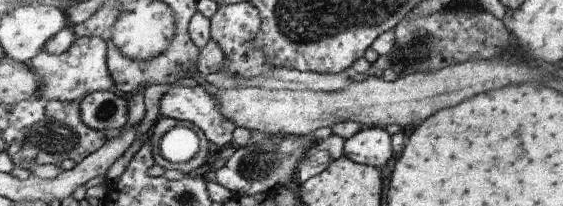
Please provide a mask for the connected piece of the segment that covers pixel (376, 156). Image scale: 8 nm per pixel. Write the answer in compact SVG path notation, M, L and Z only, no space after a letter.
M380 126L361 127L360 131L344 140L344 156L380 169L394 154L390 137Z

